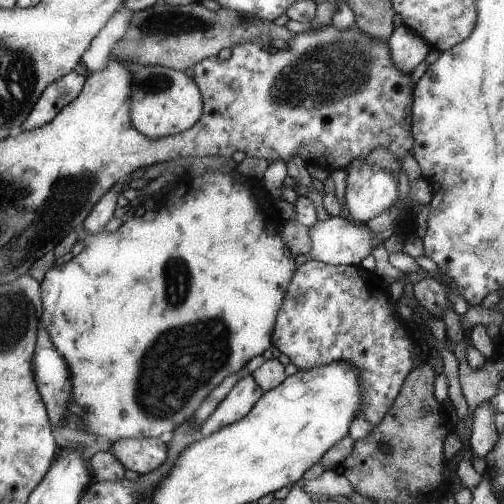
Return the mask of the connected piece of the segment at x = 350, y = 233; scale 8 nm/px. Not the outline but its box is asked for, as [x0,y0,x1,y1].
[308,215,379,265]

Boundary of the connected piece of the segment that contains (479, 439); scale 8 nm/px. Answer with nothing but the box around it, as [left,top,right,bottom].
[468,401,497,459]

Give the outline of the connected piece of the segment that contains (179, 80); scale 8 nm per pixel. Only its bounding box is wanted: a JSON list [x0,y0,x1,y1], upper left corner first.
[129,65,202,139]

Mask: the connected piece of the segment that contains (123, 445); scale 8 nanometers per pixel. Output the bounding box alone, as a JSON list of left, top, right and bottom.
[109,437,166,475]

